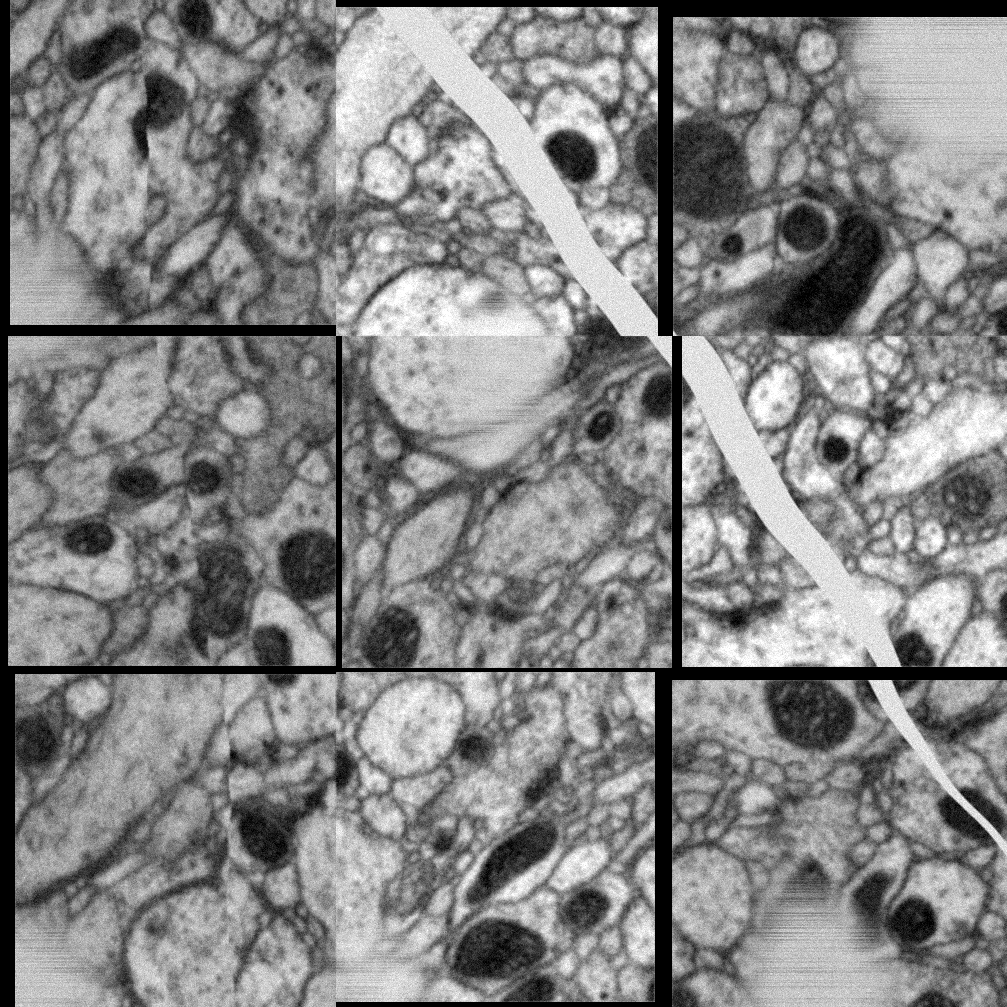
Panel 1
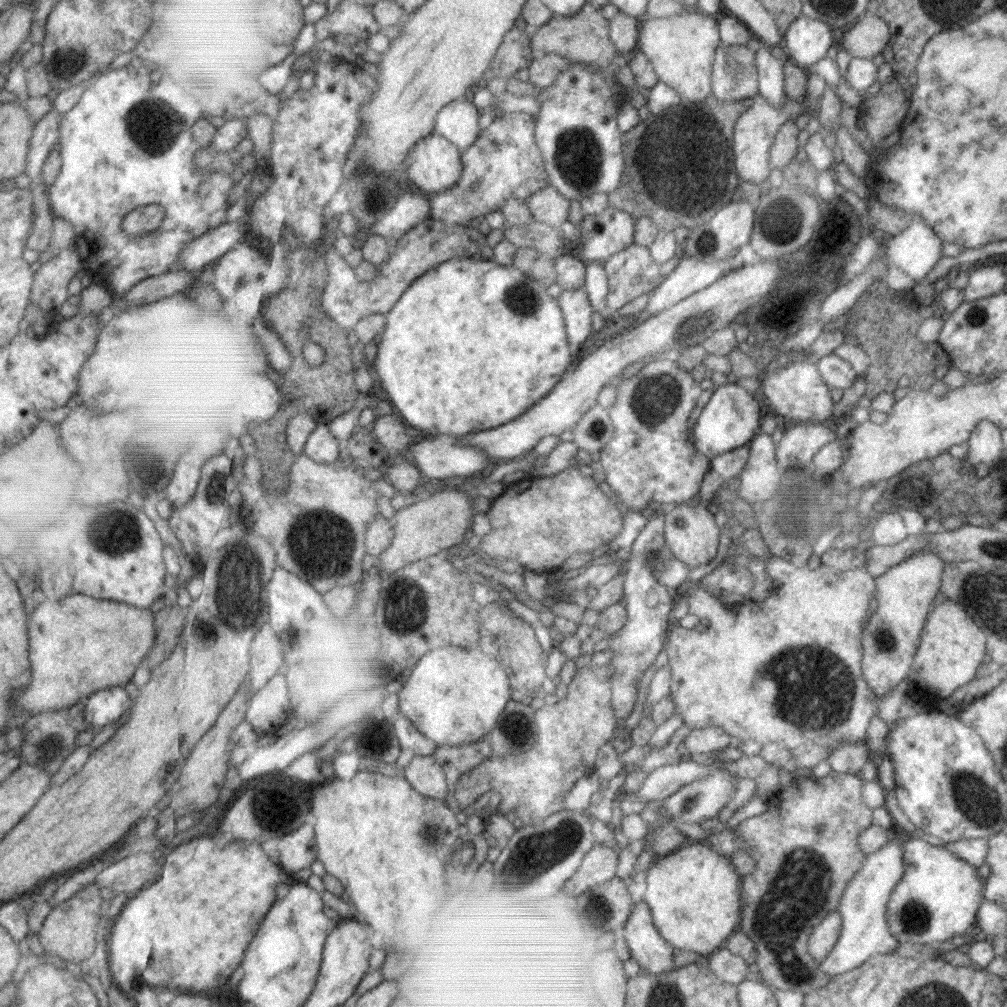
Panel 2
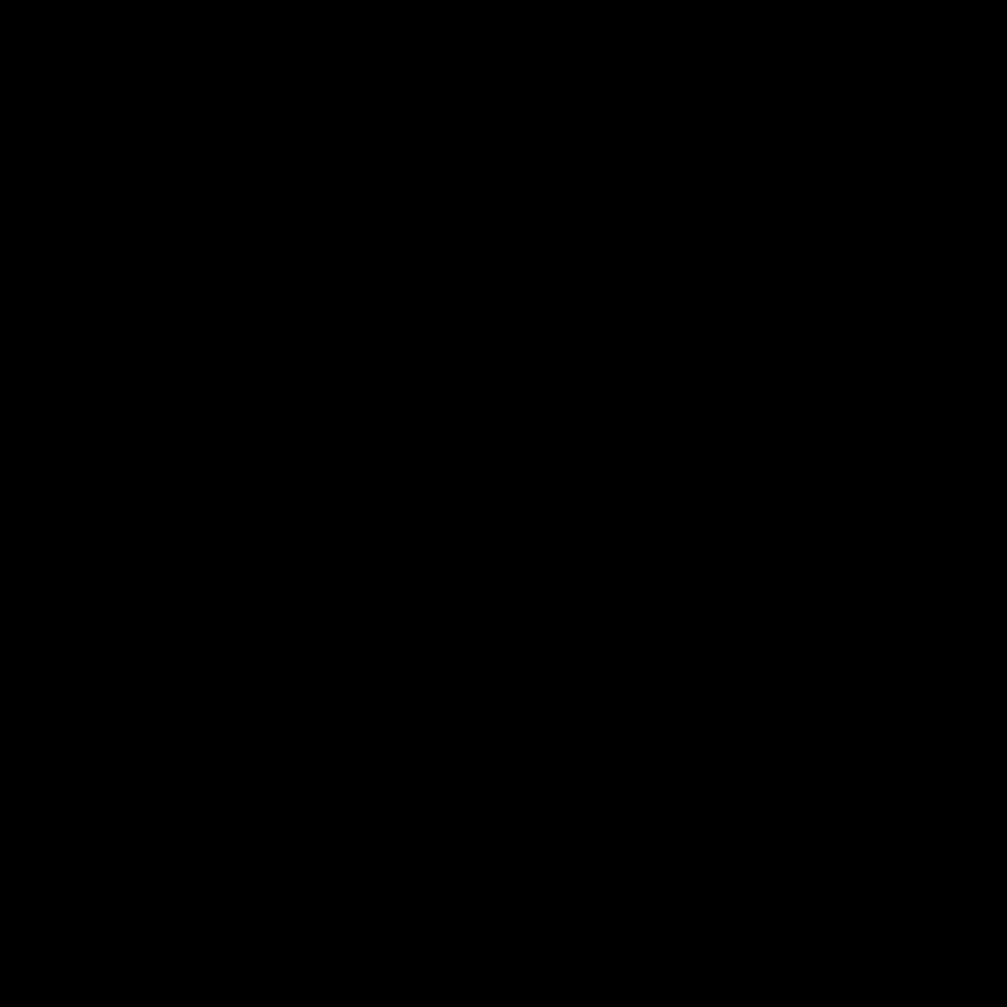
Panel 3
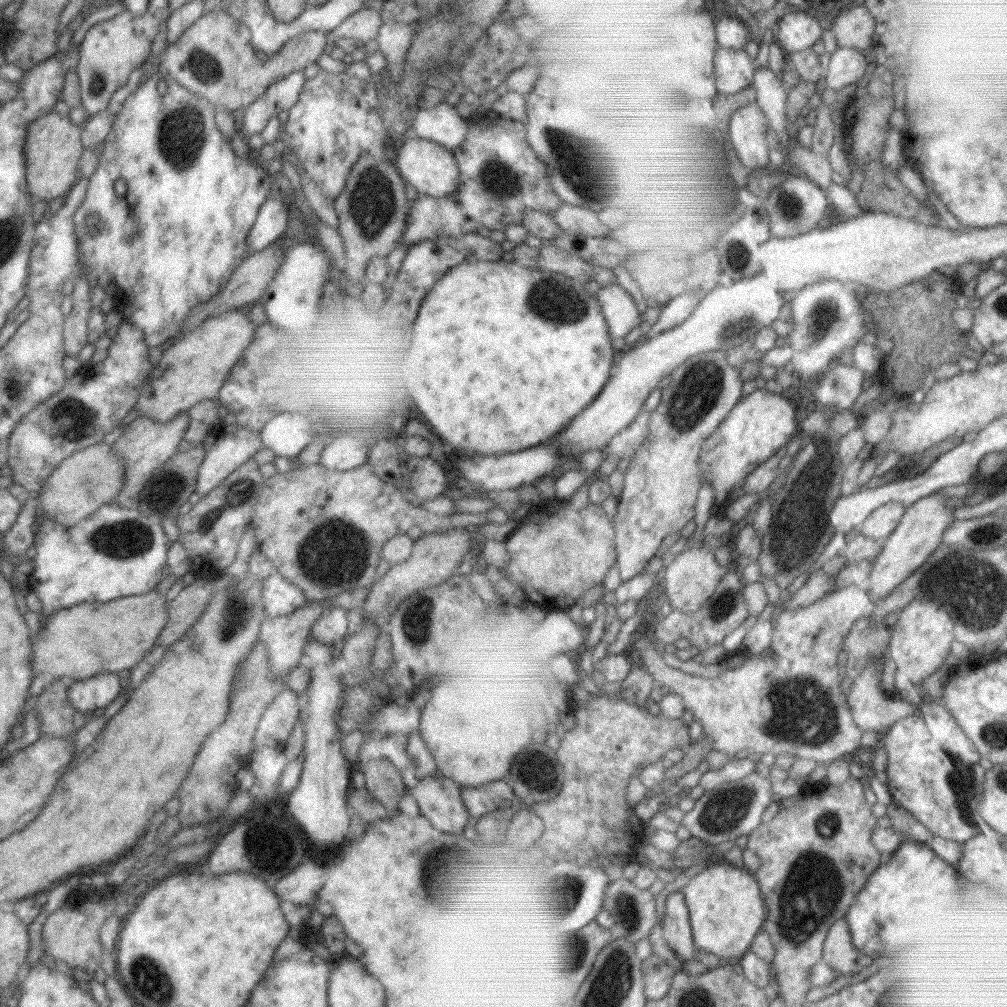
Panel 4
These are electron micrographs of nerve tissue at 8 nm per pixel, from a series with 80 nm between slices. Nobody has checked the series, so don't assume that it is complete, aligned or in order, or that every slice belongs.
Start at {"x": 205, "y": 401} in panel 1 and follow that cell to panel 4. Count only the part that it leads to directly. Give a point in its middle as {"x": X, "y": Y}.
{"x": 268, "y": 381}

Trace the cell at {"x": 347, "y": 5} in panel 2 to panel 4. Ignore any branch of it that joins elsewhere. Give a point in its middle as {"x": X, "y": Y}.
{"x": 215, "y": 56}

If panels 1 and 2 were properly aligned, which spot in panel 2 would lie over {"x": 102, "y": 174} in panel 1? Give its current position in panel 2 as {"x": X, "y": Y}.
{"x": 92, "y": 159}

